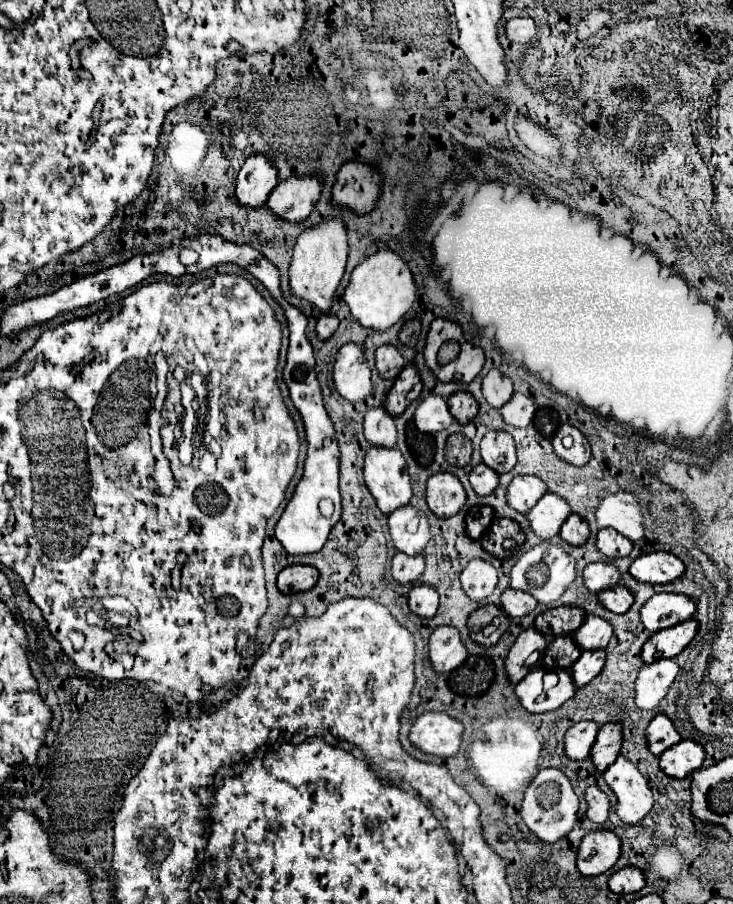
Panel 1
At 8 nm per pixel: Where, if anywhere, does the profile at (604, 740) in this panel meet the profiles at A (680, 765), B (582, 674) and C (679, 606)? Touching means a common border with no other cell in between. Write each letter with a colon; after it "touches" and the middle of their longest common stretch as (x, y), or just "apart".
A: apart
B: apart
C: apart

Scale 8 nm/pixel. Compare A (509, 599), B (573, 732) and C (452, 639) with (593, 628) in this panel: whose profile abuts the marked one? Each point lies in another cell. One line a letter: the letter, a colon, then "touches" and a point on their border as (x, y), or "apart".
A: apart
B: apart
C: apart

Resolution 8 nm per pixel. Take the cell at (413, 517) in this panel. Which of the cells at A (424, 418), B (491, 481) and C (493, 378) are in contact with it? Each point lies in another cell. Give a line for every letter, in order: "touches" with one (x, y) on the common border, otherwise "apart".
A: apart
B: apart
C: apart

